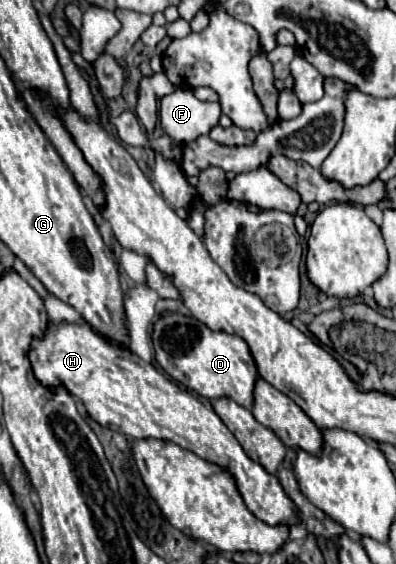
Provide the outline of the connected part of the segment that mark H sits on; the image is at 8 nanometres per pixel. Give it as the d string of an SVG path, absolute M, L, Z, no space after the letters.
M49 321L45 335L31 341L29 359L39 383L51 391L63 385L71 395L81 399L89 417L99 425L131 439L153 437L173 441L201 459L227 469L235 479L247 509L267 525L293 527L301 521L295 503L285 493L277 475L267 473L259 463L247 457L217 413L211 407L207 409L197 395L175 385L135 353L115 347L101 335L93 333L87 325Z

